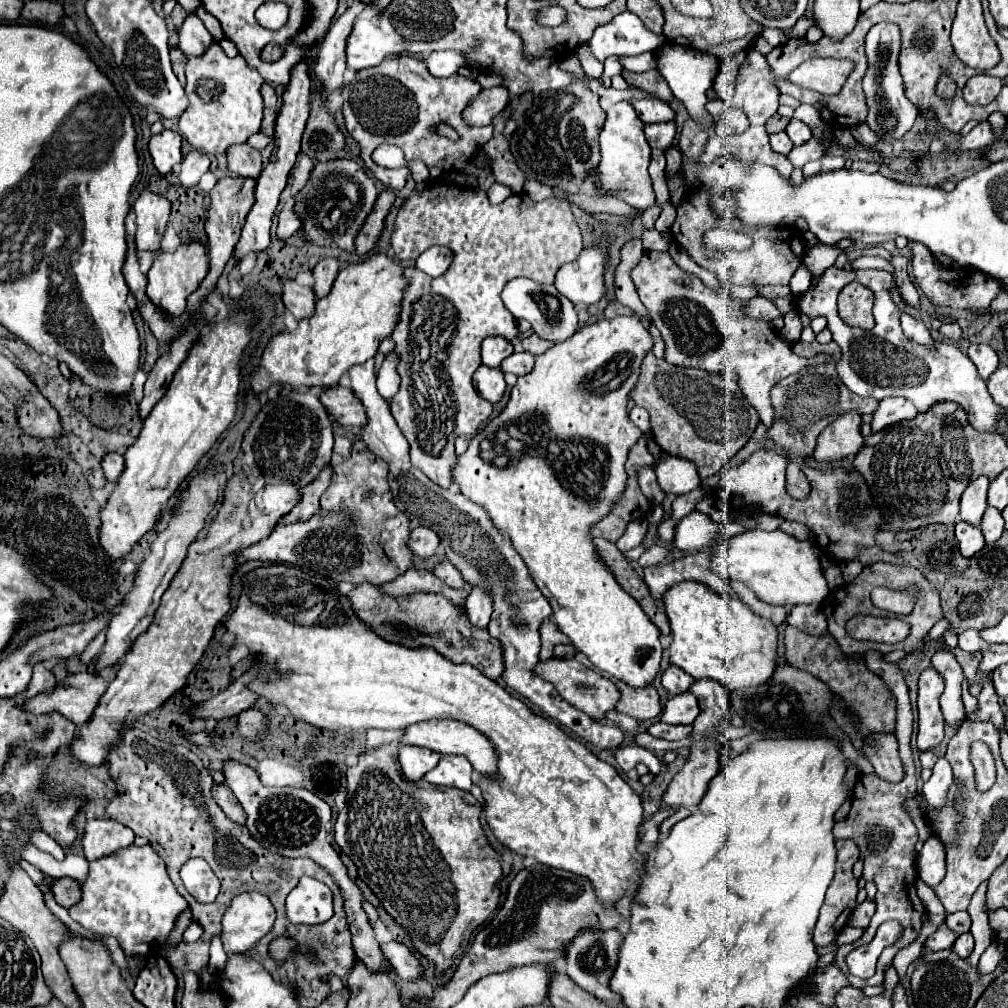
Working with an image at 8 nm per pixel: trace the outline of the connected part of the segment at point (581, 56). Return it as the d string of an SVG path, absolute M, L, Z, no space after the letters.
M584 42L584 44L576 50L576 58L580 60L580 66L582 66L582 70L584 70L588 76L592 76L592 78L595 79L602 76L604 64L598 62L598 60L592 56L588 42Z

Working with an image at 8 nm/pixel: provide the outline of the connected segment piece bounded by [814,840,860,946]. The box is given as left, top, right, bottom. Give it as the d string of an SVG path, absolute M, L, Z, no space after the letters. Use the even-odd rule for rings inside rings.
M836 840L836 850L838 850L838 868L826 892L826 900L820 908L820 916L814 928L816 946L830 944L840 934L848 916L856 908L858 880L852 874L852 866L860 858L860 850L856 848L854 840Z

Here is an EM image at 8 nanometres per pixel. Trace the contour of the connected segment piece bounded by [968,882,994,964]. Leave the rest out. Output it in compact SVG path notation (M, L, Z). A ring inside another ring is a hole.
M982 882L976 890L976 896L972 896L972 902L968 906L968 914L972 918L972 928L970 932L974 934L974 940L976 940L976 946L972 950L972 954L968 956L970 964L978 964L978 956L982 956L982 952L992 944L994 940L994 934L990 930L990 922L988 922L988 912L984 908L984 900L986 900L986 884L988 882Z

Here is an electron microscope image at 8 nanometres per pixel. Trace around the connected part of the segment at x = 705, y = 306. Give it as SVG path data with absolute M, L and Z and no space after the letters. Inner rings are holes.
M644 252L640 264L632 270L632 280L634 280L634 284L636 284L636 292L638 292L640 300L642 300L642 304L648 308L650 316L654 318L654 324L658 326L658 330L660 330L660 334L662 334L662 340L664 340L664 344L666 344L666 360L668 360L670 364L674 364L674 366L702 368L702 370L708 370L708 372L722 372L722 370L734 368L734 374L738 374L738 378L740 378L738 384L740 384L742 392L746 394L746 398L750 400L750 404L758 410L762 424L764 424L766 428L770 428L770 426L774 424L774 406L772 406L772 400L770 400L770 390L772 390L772 386L778 384L782 378L786 378L786 376L790 376L790 374L794 374L794 372L798 372L798 370L802 370L802 368L806 368L806 366L810 366L812 360L808 360L808 358L798 358L798 356L790 350L790 344L784 342L784 340L780 340L778 332L770 326L768 320L754 320L754 318L744 316L744 312L742 312L742 310L744 310L744 300L734 300L734 298L730 298L730 296L718 296L718 292L716 292L714 288L708 288L698 276L684 272L684 270L670 258L670 254L666 254L666 252Z

